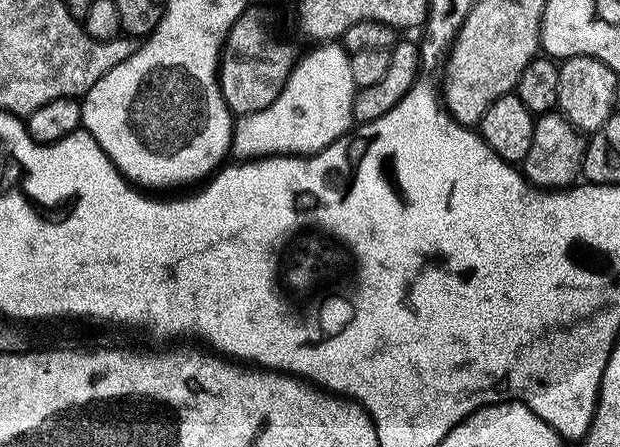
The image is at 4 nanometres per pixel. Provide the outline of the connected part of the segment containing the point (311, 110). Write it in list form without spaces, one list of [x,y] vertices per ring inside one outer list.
[[[322,44],[294,67],[292,76],[280,92],[280,100],[264,112],[238,118],[234,128],[233,157],[261,160],[297,156],[309,158],[336,144],[355,129],[354,98],[359,89],[352,80],[351,55],[341,44]]]

